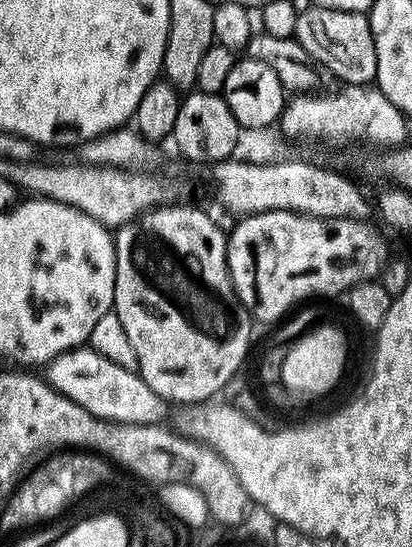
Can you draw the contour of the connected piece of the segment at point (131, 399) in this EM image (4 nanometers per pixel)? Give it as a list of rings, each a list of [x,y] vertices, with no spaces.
[[[89,345],[74,347],[71,351],[61,353],[52,363],[46,364],[45,378],[53,389],[57,389],[65,397],[72,399],[81,409],[85,409],[95,419],[107,419],[110,423],[158,423],[162,424],[163,419],[169,410],[166,399],[157,397],[149,385],[135,371],[121,369],[121,365],[113,365],[109,357],[101,357]]]

